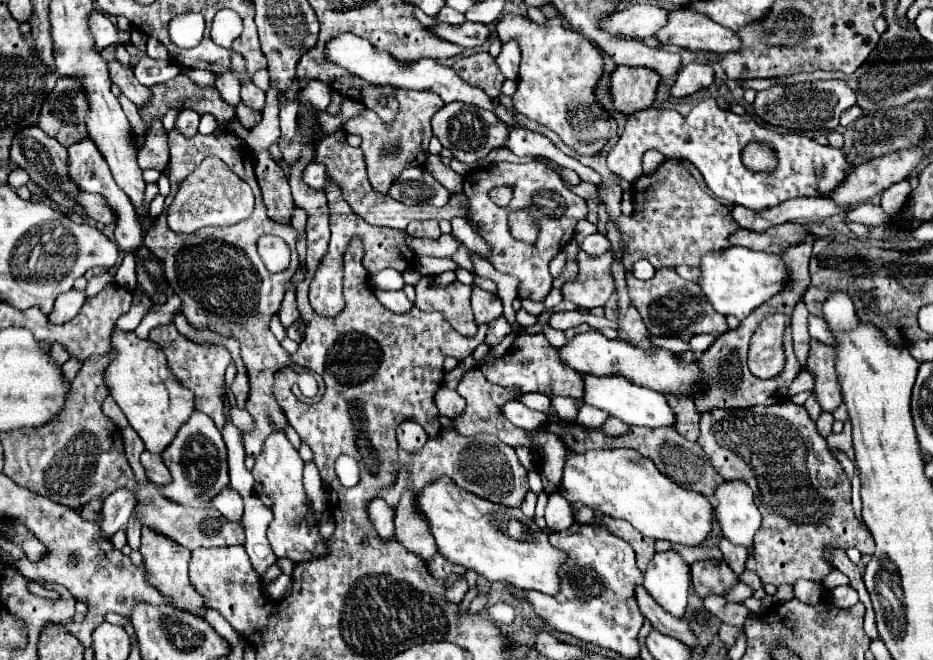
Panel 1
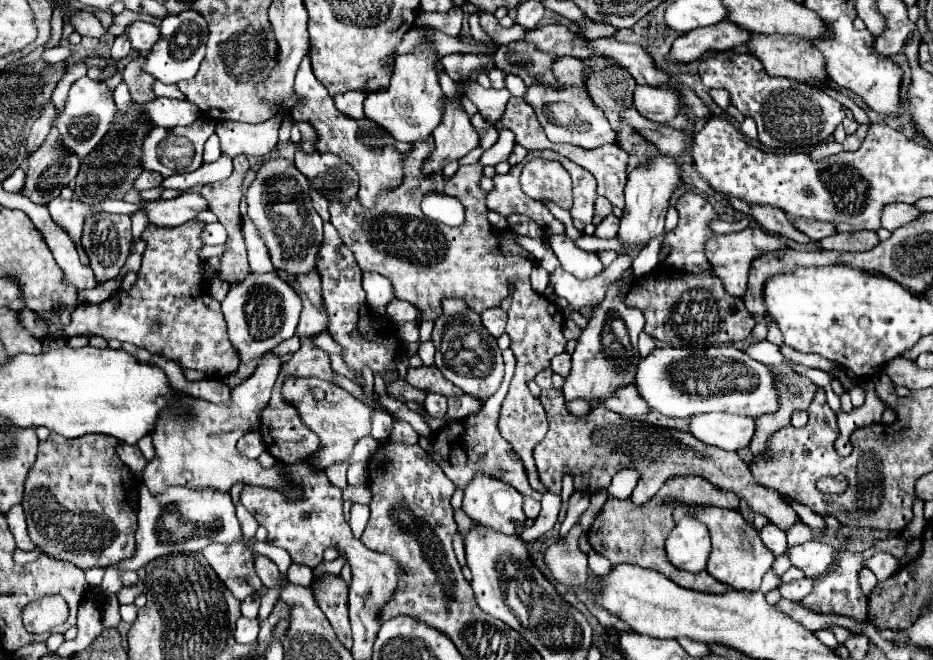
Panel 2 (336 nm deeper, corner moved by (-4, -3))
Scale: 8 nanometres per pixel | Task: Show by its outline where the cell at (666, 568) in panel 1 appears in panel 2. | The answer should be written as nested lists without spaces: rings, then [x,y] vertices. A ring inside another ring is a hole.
[[[684,516],[666,538],[666,556],[678,570],[704,570],[710,554],[710,534],[698,520]]]

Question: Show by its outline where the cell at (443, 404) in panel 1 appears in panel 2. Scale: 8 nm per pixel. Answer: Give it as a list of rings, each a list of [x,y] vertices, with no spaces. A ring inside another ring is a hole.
[[[428,394],[428,398],[424,400],[424,408],[432,418],[446,418],[448,400],[442,394]]]

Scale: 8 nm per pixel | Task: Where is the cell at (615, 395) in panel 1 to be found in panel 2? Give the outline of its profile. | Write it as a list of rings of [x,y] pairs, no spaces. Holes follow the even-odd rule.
[[[696,414],[690,418],[688,432],[722,450],[740,450],[750,444],[754,434],[754,418],[742,418],[734,414]]]

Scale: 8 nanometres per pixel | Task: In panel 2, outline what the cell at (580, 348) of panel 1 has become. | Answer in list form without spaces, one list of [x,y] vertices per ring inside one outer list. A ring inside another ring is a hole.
[[[734,346],[654,348],[646,358],[640,358],[634,388],[652,410],[676,418],[688,418],[700,412],[728,412],[756,418],[776,410],[772,370]]]

